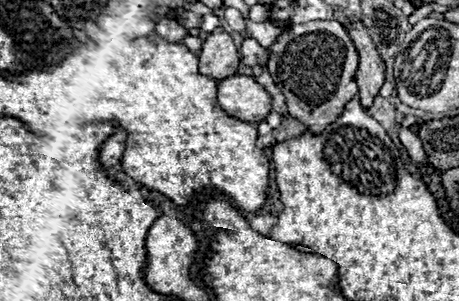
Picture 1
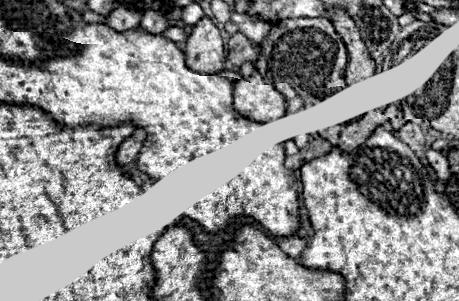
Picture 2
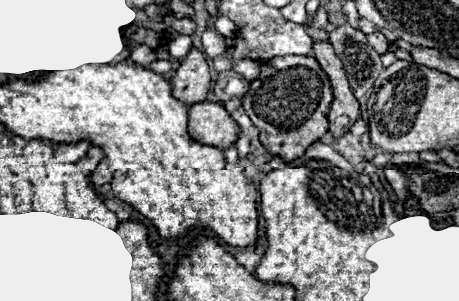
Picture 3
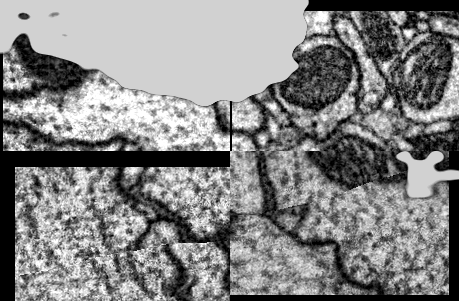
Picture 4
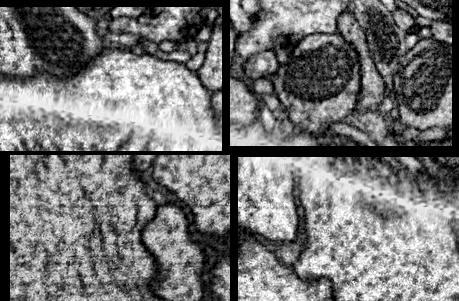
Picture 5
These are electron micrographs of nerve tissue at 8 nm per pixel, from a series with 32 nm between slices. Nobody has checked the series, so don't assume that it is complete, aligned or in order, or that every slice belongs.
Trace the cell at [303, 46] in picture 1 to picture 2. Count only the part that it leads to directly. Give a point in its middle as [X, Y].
[304, 63]

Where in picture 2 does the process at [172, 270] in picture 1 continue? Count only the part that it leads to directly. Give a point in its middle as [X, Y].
[179, 266]

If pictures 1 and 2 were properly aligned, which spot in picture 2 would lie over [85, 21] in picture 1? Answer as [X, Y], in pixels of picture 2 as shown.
[75, 0]

